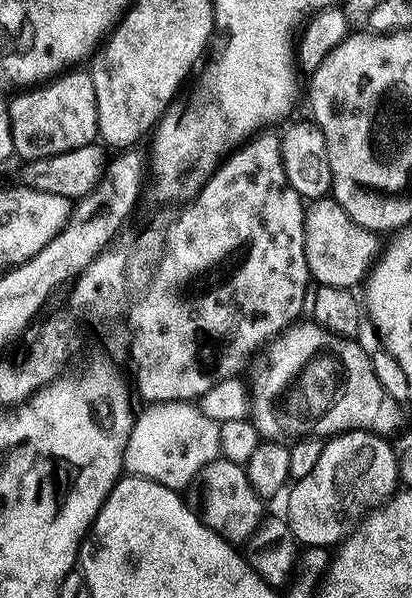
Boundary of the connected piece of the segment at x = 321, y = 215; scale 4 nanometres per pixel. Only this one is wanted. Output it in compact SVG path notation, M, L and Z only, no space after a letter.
M326 196L312 201L306 207L303 227L307 267L319 286L355 288L359 281L360 285L368 277L380 257L381 242L379 246L375 239L378 238L376 231L358 226L334 197Z

